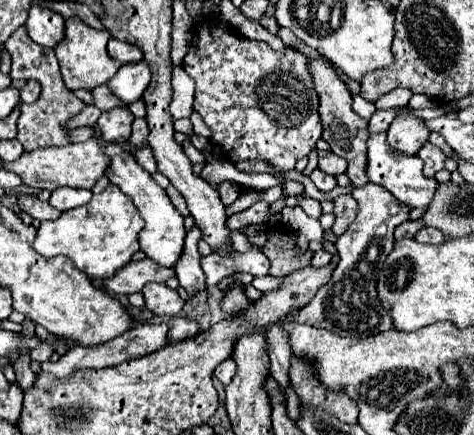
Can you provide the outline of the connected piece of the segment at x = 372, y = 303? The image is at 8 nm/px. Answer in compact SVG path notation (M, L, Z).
M367 183L351 195L359 203L359 213L335 243L339 251L339 265L335 267L329 283L325 283L311 303L297 313L295 321L323 327L341 337L367 337L393 329L393 319L383 311L377 297L377 267L383 267L387 255L393 251L393 229L407 219L409 207L397 203L389 191L377 187L375 183Z

